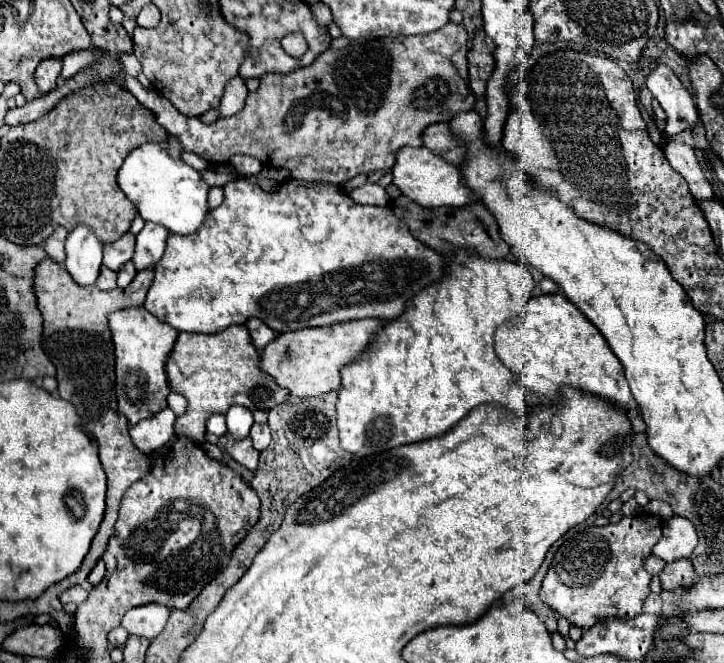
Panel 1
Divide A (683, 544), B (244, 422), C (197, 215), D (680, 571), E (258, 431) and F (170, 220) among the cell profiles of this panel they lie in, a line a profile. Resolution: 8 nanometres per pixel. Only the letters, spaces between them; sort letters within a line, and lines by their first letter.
A
B
C F
D
E

